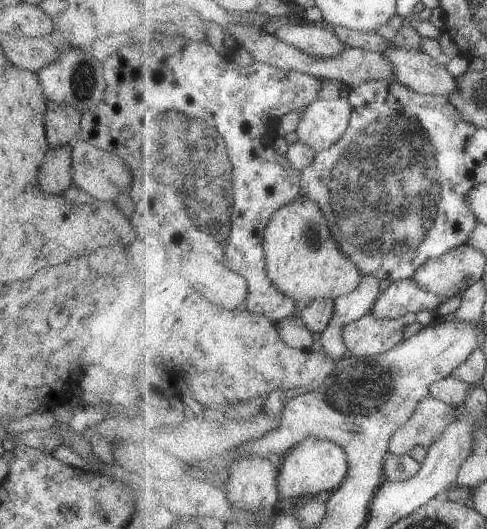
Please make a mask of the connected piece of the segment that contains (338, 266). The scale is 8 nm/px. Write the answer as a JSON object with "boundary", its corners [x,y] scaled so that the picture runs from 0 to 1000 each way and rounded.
{"boundary":[[[626,369],[614,371],[604,384],[581,391],[556,414],[542,442],[542,471],[546,480],[546,516],[569,548],[585,560],[598,561],[614,580],[661,565],[692,565],[733,548],[745,524],[739,509],[704,478],[682,444],[680,425],[651,384],[634,378]]]}

